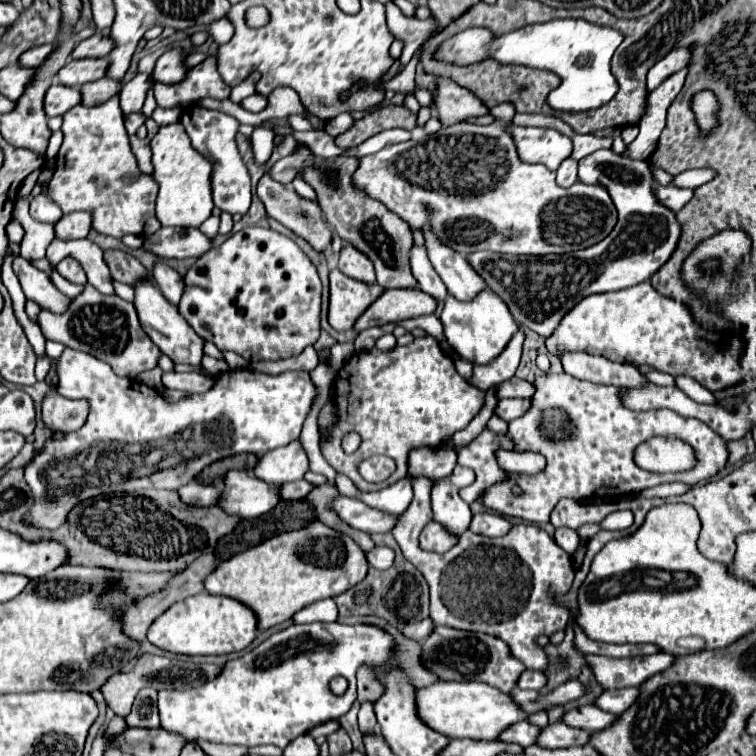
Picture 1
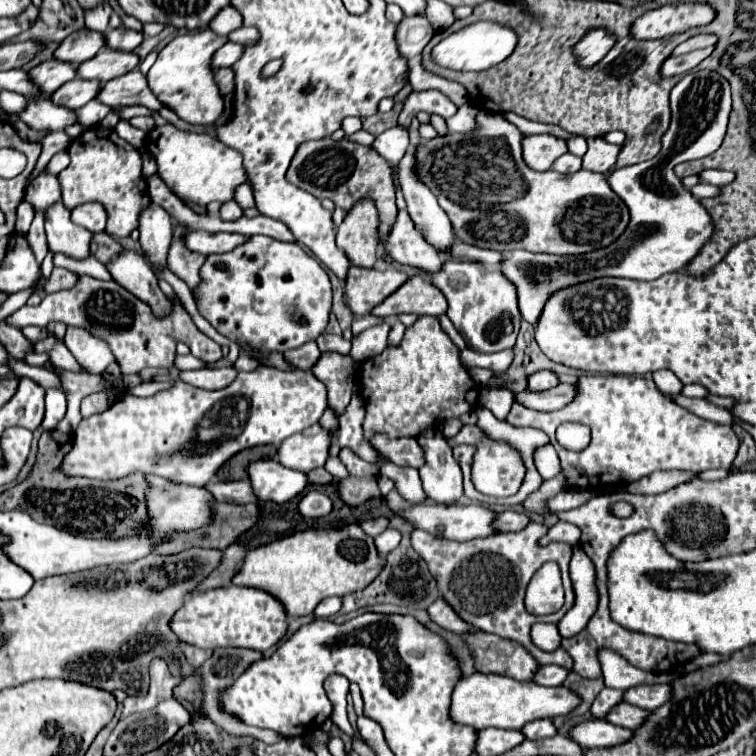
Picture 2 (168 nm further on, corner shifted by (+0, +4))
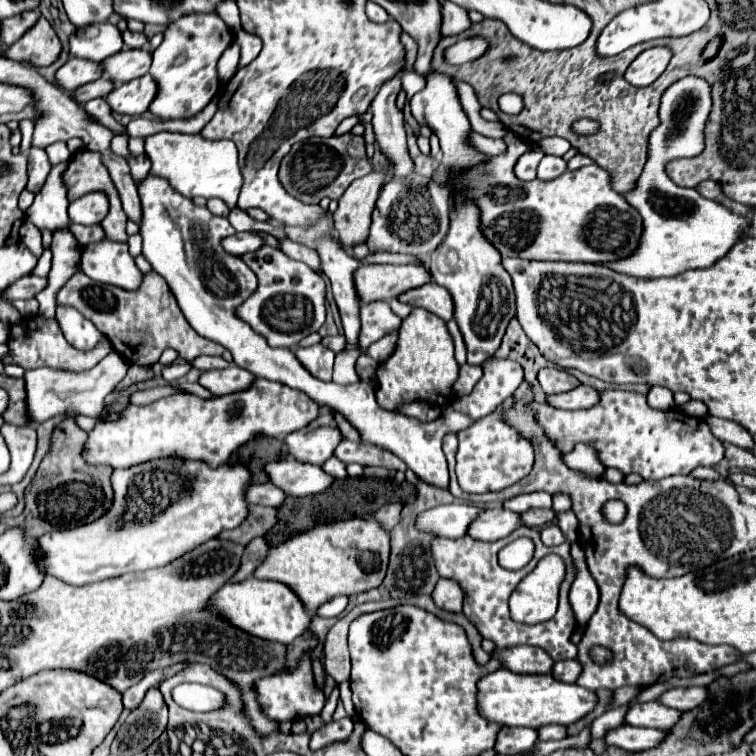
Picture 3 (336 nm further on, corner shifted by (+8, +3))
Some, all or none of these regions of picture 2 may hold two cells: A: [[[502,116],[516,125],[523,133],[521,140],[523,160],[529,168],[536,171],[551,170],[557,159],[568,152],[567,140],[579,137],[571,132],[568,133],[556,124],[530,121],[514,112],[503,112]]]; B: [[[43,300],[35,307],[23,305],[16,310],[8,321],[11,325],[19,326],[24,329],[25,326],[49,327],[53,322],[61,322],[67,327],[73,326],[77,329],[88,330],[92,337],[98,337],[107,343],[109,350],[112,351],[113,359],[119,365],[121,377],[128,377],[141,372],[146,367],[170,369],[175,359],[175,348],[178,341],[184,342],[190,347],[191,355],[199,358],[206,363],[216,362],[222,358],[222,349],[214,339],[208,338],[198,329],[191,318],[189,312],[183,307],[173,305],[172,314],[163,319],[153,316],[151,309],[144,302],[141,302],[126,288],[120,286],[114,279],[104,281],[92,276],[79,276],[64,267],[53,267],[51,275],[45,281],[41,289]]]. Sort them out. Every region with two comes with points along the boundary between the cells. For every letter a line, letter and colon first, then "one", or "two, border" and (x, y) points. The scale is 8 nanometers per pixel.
A: two, border (523, 135), (526, 133), (547, 132), (563, 137), (566, 140)
B: two, border (79, 276), (72, 287), (43, 294)

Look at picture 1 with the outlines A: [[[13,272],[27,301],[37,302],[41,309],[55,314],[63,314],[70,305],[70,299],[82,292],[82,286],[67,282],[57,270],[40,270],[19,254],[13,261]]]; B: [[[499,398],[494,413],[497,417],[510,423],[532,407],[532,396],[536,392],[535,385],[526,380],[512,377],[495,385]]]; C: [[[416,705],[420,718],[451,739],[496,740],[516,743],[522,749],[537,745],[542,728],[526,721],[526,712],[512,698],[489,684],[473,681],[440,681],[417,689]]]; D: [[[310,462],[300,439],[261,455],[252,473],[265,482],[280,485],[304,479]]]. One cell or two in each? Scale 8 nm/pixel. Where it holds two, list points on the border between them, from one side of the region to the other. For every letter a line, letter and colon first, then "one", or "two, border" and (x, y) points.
A: two, border (48, 272), (51, 282), (71, 298)
B: two, border (499, 399), (502, 397), (530, 399)
C: two, border (525, 720), (523, 719), (510, 725), (498, 736), (499, 738)
D: one

